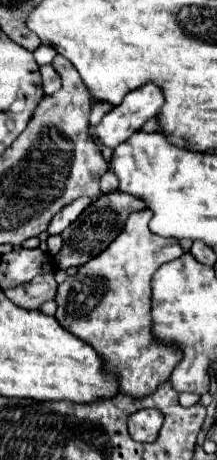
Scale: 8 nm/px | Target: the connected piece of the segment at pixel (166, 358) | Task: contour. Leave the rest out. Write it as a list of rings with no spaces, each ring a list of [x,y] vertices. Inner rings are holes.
[[[150,209],[130,213],[120,237],[104,253],[80,267],[76,275],[58,285],[56,293],[58,311],[54,317],[58,323],[106,357],[106,365],[118,375],[120,393],[130,397],[150,395],[158,383],[168,381],[172,369],[180,363],[180,353],[172,345],[152,337],[150,281],[160,265],[182,257],[184,249],[176,239],[154,235],[148,229],[150,219]]]

